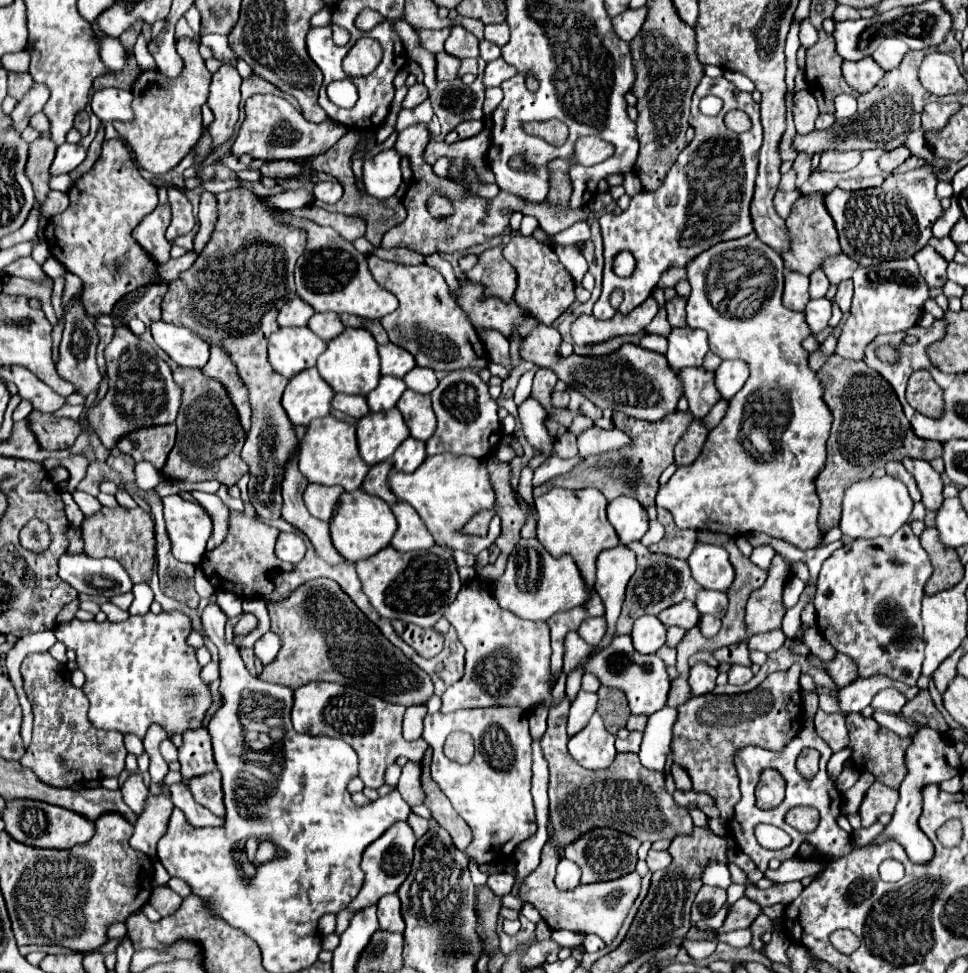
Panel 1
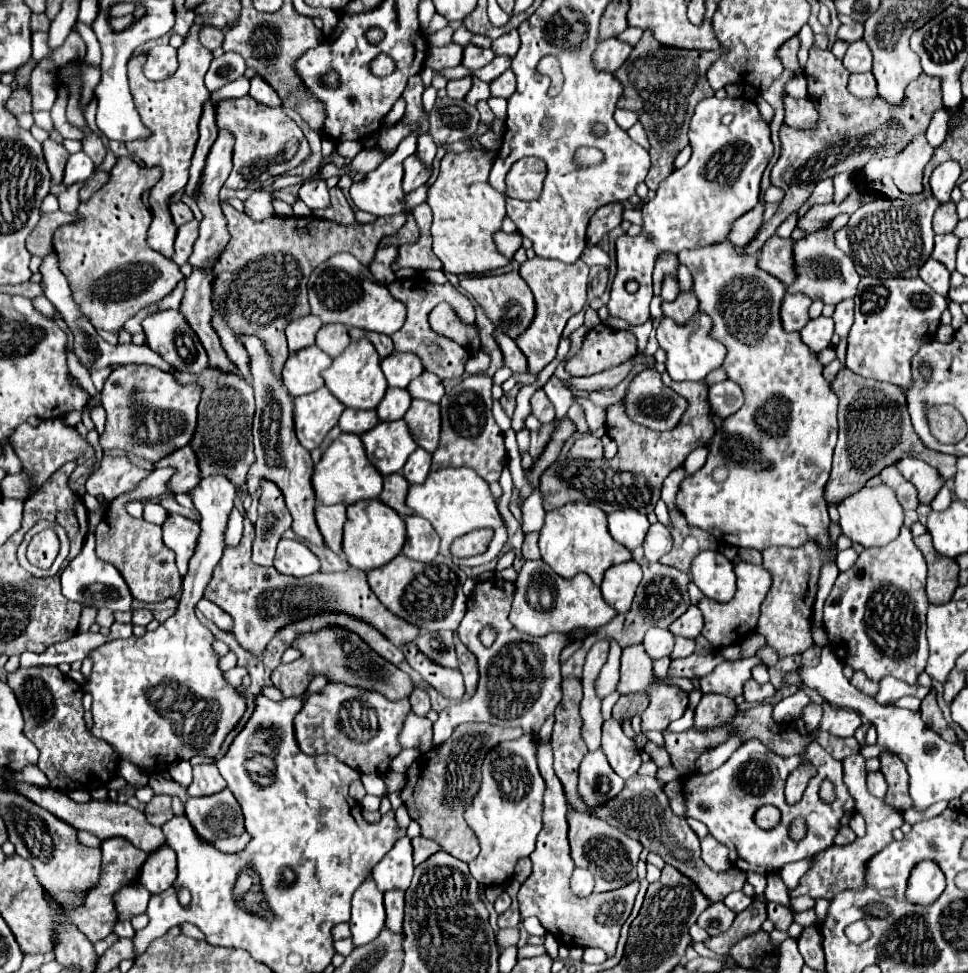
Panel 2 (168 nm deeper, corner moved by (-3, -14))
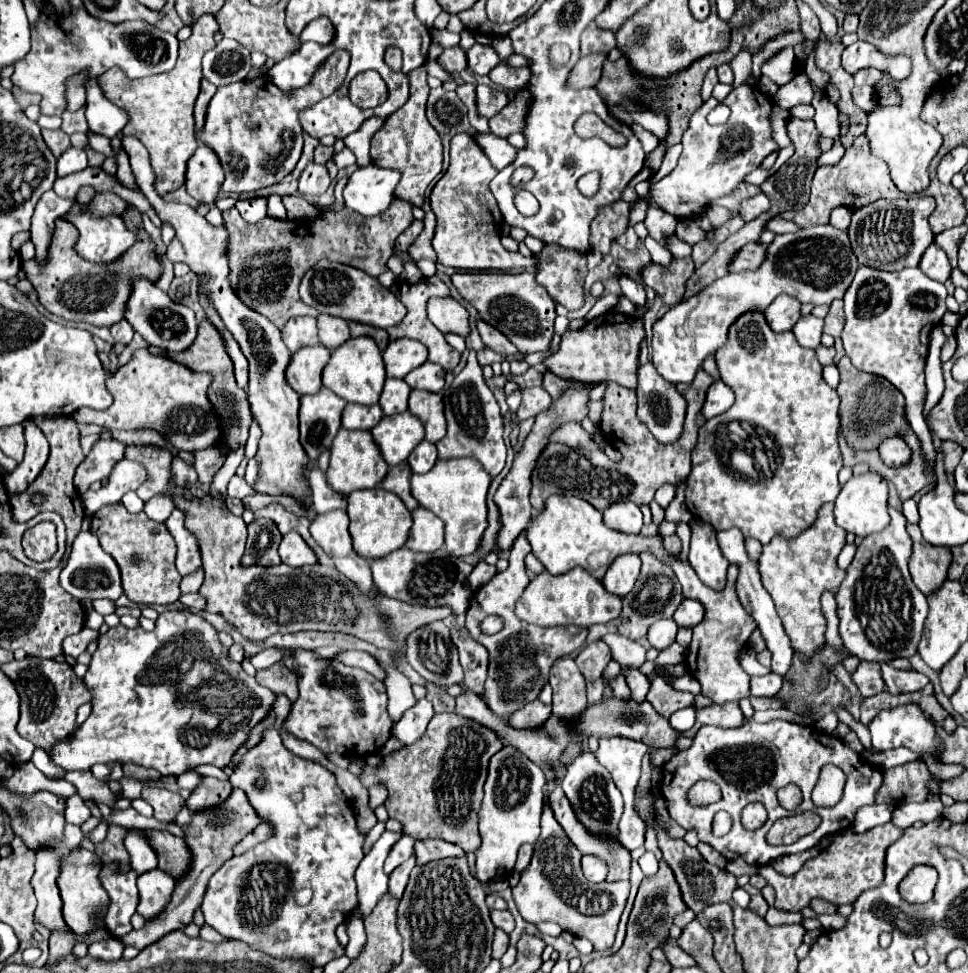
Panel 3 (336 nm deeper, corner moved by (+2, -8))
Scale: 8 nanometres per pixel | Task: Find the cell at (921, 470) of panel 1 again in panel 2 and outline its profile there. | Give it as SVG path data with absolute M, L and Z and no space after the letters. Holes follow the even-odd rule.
M903 458L895 466L905 476L905 480L909 480L917 488L921 504L929 506L931 498L939 494L939 486L945 486L945 480L939 476L939 472L917 458Z

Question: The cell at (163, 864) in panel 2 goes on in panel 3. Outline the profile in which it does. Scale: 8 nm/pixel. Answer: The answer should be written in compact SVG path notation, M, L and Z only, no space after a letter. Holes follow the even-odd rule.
M150 870L138 876L138 890L140 890L140 904L138 914L144 920L152 920L160 912L164 912L170 896L174 892L174 878L162 870Z

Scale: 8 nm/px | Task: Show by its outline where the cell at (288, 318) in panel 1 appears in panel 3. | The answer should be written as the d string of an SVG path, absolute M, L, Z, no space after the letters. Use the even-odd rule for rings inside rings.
M300 316L300 318L288 320L286 326L282 328L282 340L290 352L298 352L304 346L316 346L318 344L316 318Z

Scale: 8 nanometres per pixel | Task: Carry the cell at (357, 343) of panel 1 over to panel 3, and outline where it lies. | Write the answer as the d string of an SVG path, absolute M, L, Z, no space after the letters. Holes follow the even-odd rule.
M368 336L346 340L342 346L338 346L332 352L332 358L324 368L322 380L324 380L326 388L334 390L346 402L356 402L356 404L364 404L364 406L376 404L380 400L382 386L386 380L384 360L382 360L382 354L380 354L376 342Z

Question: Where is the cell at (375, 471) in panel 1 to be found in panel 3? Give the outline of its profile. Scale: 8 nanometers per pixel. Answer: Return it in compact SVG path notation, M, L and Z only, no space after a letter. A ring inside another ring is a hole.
M402 462L402 464L388 470L388 474L382 482L382 488L388 490L388 492L398 494L404 500L406 508L414 510L414 508L418 508L418 502L414 500L414 496L410 492L410 476L412 476L412 472L410 472L408 462Z

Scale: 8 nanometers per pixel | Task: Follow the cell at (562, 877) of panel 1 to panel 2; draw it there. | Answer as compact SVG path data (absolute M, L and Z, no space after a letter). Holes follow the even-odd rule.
M575 868L573 876L571 876L571 892L575 896L587 896L593 892L593 876L589 870Z

